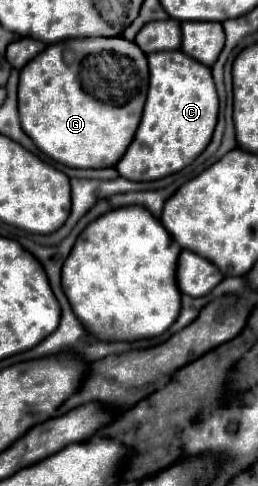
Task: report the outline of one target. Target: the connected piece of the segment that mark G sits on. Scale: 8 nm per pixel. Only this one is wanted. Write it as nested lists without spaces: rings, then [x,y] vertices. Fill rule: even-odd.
[[[123,36],[111,38],[69,38],[49,44],[33,62],[21,68],[19,76],[19,118],[21,128],[53,160],[73,168],[109,168],[115,166],[131,144],[141,120],[147,96],[147,56],[135,42]]]

